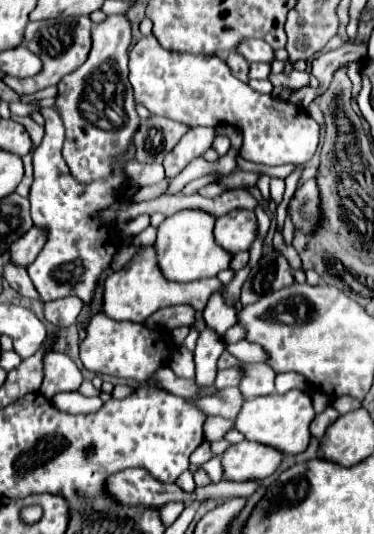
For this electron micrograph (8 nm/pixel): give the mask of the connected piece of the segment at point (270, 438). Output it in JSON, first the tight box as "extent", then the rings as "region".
{"extent":[236,390,316,454],"region":[[[290,390],[286,394],[270,394],[248,400],[236,418],[236,430],[240,430],[248,440],[268,444],[284,454],[300,454],[310,444],[310,422],[316,412],[312,408],[312,398],[302,390]]]}

